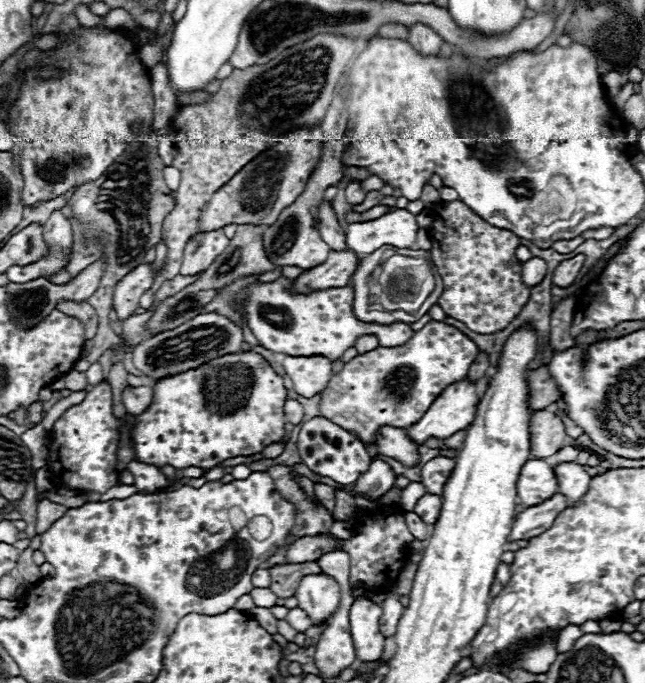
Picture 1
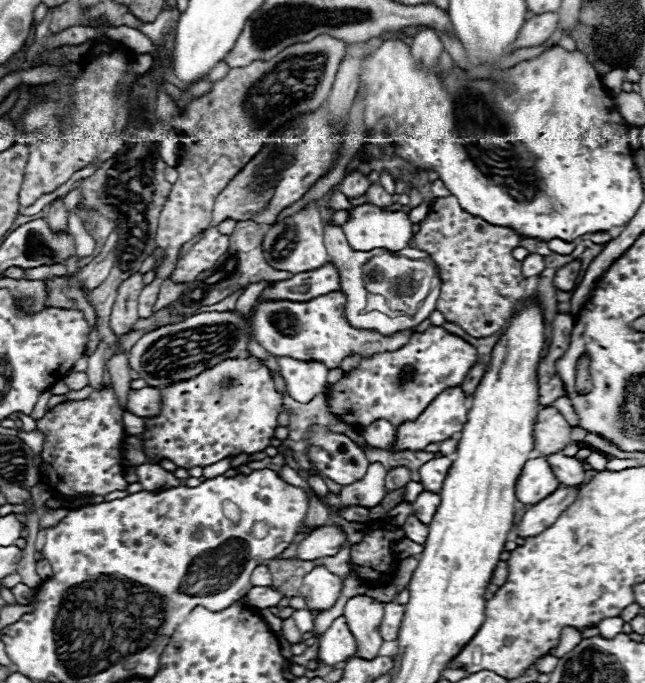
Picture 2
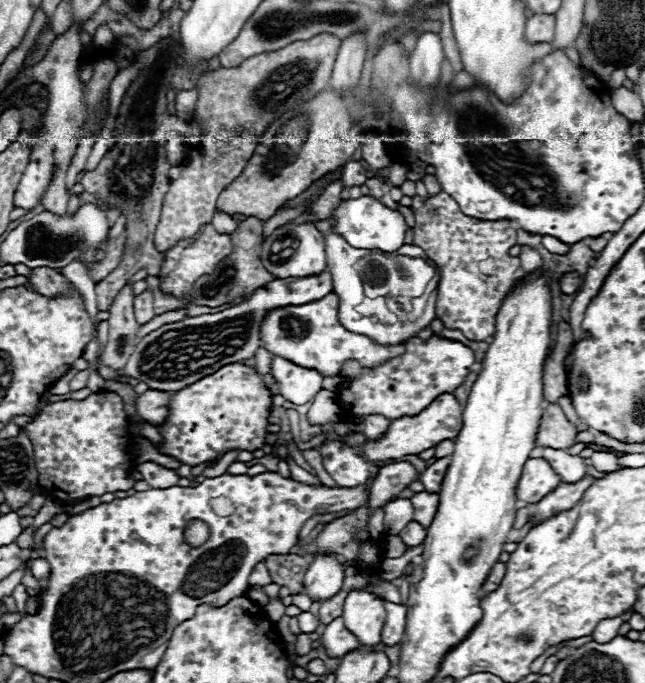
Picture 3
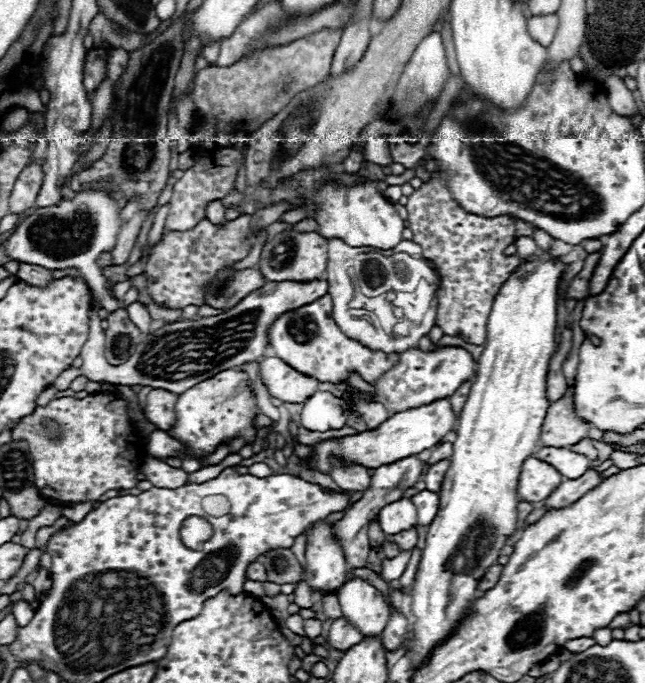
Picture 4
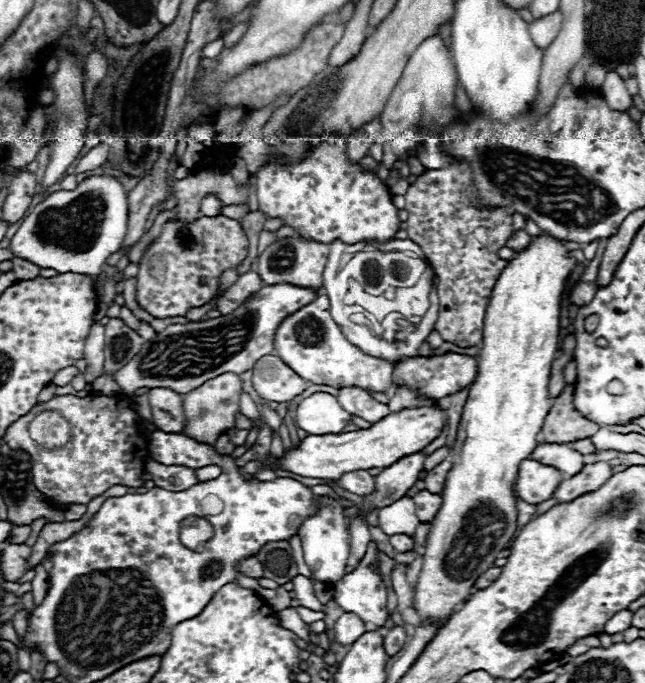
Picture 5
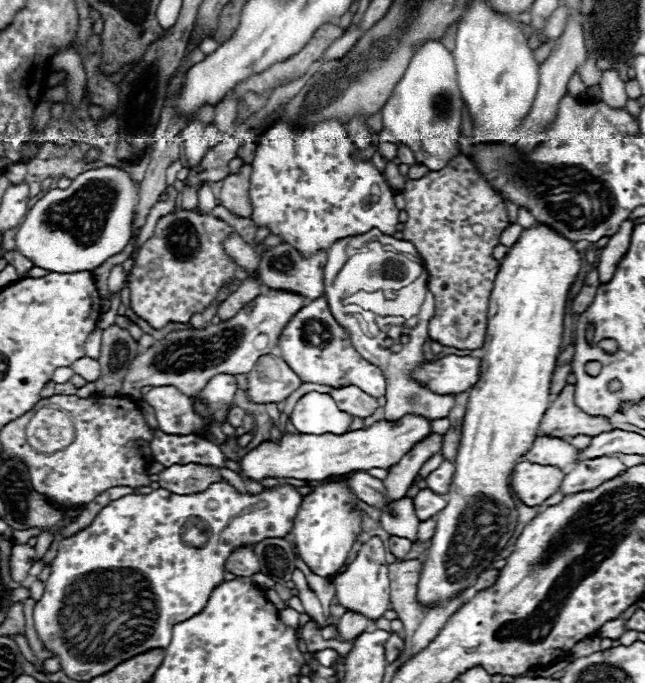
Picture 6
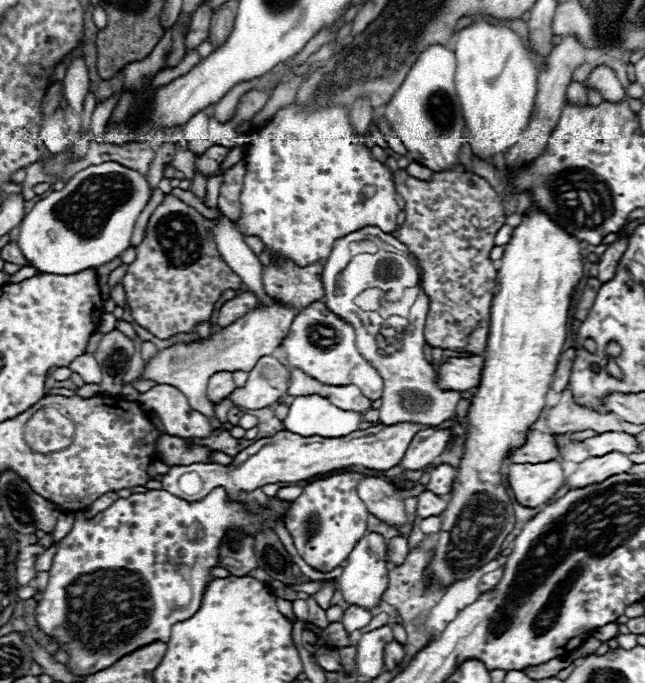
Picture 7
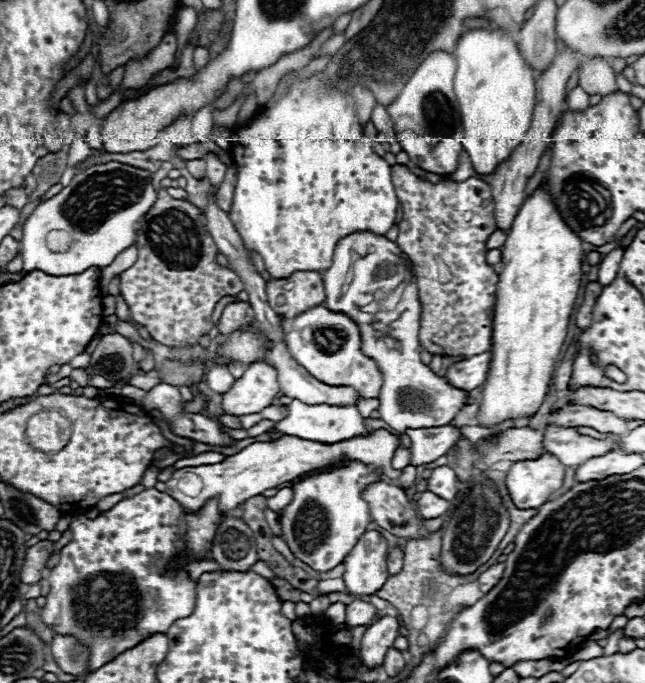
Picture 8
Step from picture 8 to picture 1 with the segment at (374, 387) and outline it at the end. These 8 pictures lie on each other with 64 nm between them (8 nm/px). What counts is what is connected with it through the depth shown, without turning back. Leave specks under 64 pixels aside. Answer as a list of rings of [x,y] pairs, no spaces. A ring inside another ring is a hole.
[[[280,276],[280,278],[274,280],[274,282],[250,282],[250,284],[248,284],[246,288],[242,288],[240,294],[236,296],[236,310],[246,314],[246,324],[248,324],[248,328],[252,330],[252,334],[258,338],[258,344],[262,344],[264,348],[268,348],[268,350],[272,350],[272,352],[282,352],[282,354],[288,354],[288,356],[318,356],[318,354],[322,354],[322,356],[328,356],[328,358],[334,362],[334,360],[342,358],[342,354],[344,354],[350,346],[354,346],[354,344],[356,344],[356,338],[362,336],[362,334],[376,334],[378,340],[380,340],[380,346],[398,346],[398,344],[404,344],[404,342],[410,340],[410,336],[414,334],[414,330],[412,330],[408,324],[404,324],[404,322],[376,324],[376,322],[362,322],[362,320],[358,320],[358,318],[354,316],[354,310],[352,310],[354,288],[352,288],[350,284],[348,284],[348,286],[342,286],[342,288],[326,288],[326,290],[318,290],[318,292],[310,292],[310,294],[292,294],[292,292],[290,292],[292,284],[294,284],[294,280],[288,280],[288,278],[284,278],[284,276]]]

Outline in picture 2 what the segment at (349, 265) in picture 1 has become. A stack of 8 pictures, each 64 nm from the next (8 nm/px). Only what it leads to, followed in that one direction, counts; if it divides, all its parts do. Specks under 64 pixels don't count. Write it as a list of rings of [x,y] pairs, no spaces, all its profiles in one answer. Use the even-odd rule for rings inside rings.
[[[328,262],[322,268],[316,268],[314,272],[300,272],[290,280],[272,282],[264,290],[264,296],[272,300],[306,302],[338,288],[340,288],[340,272],[332,262]]]

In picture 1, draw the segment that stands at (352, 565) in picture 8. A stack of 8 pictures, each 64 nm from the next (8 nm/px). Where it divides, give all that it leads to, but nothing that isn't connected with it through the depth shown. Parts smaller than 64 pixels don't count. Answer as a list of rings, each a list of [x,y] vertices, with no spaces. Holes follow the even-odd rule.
[[[356,600],[350,610],[350,630],[354,640],[356,658],[360,662],[376,662],[382,658],[384,636],[380,634],[378,620],[382,616],[380,604],[370,600]]]

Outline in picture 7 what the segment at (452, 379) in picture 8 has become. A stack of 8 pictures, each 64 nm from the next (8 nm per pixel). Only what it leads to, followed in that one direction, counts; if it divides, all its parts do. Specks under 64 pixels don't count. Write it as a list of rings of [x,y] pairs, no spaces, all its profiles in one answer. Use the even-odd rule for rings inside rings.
[[[468,356],[468,358],[448,358],[446,362],[436,366],[436,382],[442,390],[470,390],[480,384],[484,358]]]

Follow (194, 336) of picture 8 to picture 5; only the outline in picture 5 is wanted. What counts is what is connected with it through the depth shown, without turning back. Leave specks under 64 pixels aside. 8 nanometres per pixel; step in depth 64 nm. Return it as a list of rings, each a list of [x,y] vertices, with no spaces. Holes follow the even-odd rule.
[[[202,216],[192,224],[166,222],[158,240],[142,256],[136,300],[156,318],[184,316],[190,308],[208,304],[218,288],[222,272],[240,264],[246,256],[248,238],[240,220]]]

